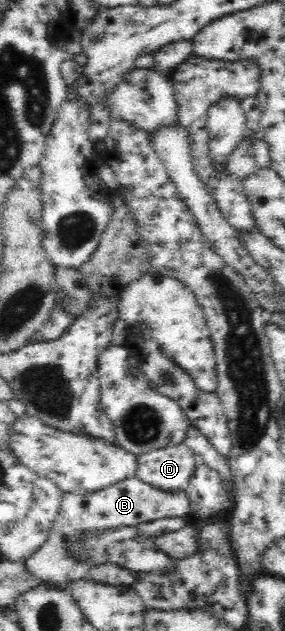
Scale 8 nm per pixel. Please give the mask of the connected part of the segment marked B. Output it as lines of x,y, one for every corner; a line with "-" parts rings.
137,477
127,478
119,483
94,491
65,493
62,495
62,504
58,513
61,521
61,531
93,531
103,533
105,530
120,527
137,527
142,523
158,520
165,517
183,517
192,513
186,492
166,492
159,490

